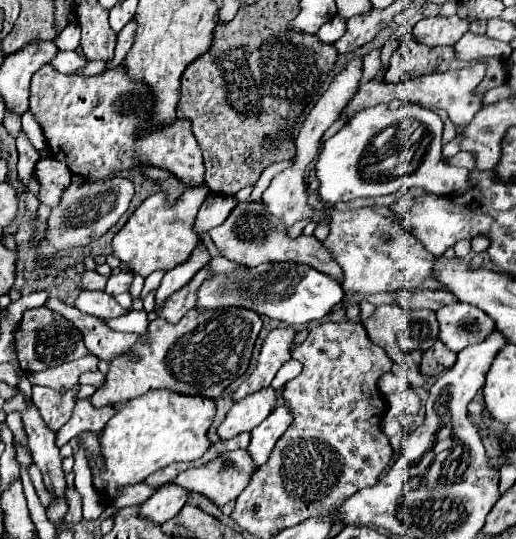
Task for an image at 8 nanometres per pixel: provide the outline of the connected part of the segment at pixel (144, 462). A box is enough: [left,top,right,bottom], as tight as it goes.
[94,389,216,497]

